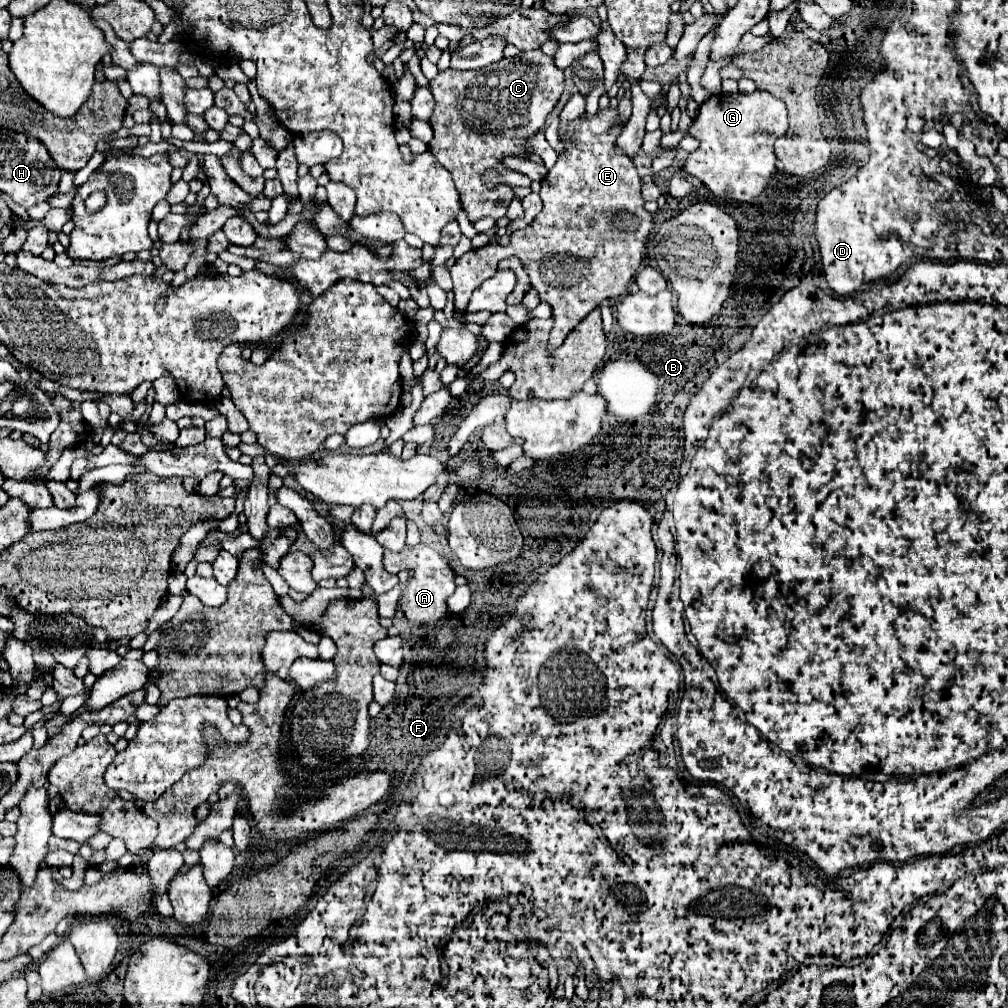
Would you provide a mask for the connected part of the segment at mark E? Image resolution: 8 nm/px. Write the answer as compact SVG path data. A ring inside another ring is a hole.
M606 108L598 110L594 116L582 114L580 118L572 120L566 132L560 136L564 144L564 152L558 156L558 162L548 170L542 180L540 198L544 202L542 212L528 224L524 230L512 232L510 244L488 244L482 248L472 248L456 264L450 268L450 276L454 282L454 306L464 312L464 306L470 300L470 294L486 280L496 274L496 266L502 258L518 256L522 268L530 276L530 286L538 292L540 302L550 304L554 328L548 340L548 354L570 334L572 326L576 326L584 316L588 316L602 300L618 300L628 294L628 286L632 284L640 262L642 252L646 248L646 240L652 232L652 216L644 210L644 198L640 194L640 176L634 168L632 158L624 150L616 146L616 138L620 136L624 122L618 122L618 110Z

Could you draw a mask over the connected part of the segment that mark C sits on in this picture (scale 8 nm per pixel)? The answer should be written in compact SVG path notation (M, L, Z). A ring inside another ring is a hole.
M540 50L524 52L518 60L502 58L500 62L482 70L452 70L450 88L430 88L436 98L436 110L432 112L430 126L434 138L430 152L452 174L456 190L460 194L462 208L468 212L470 222L492 216L502 218L514 198L512 188L500 186L488 190L482 186L482 174L486 168L504 170L500 158L506 154L524 156L526 136L538 132L544 126L546 116L556 106L564 90L564 74L556 68L554 58Z

